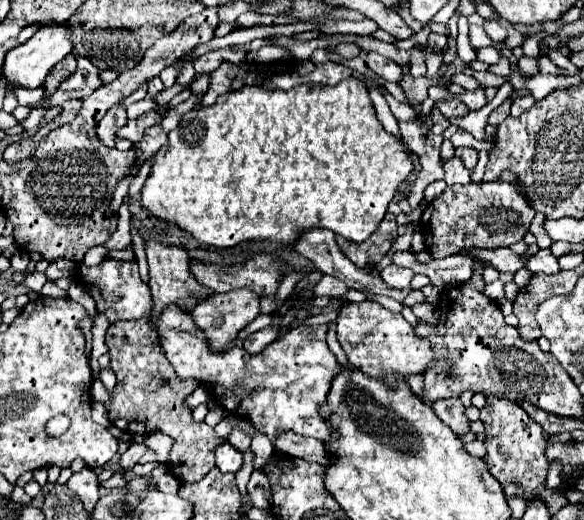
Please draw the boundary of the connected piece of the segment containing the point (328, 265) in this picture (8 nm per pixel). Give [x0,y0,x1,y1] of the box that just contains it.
[292,229,410,301]

